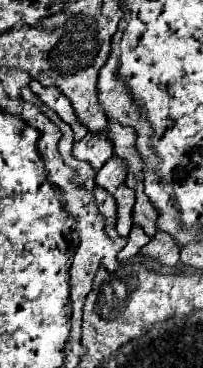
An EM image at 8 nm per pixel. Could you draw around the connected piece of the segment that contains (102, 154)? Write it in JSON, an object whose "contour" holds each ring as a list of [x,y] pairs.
{"contour":[[[85,135],[79,143],[73,145],[71,155],[79,161],[89,163],[95,171],[99,171],[99,167],[103,167],[103,163],[107,163],[107,159],[111,159],[111,143],[107,139],[107,135]]]}

